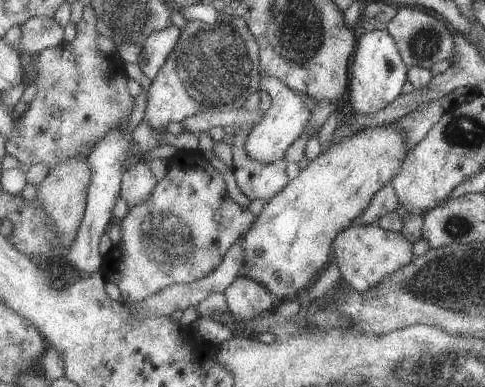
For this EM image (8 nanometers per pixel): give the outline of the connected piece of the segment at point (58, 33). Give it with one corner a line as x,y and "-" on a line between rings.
45,15
29,19
21,26
21,38
17,47
23,56
35,56
48,48
63,43
65,28
53,17

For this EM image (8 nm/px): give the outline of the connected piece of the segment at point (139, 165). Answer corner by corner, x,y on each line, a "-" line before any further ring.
139,160
122,176
121,197
125,198
128,205
133,208
144,203
153,194
157,183
157,178
151,172
147,160

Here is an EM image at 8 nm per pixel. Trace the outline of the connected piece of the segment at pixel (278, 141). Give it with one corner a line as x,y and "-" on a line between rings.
263,75
258,89
267,91
271,95
272,105
266,110
263,120
252,128
246,142
246,149
250,159
271,164
283,159
288,148
305,134
319,100
310,94
296,91
280,78
268,75

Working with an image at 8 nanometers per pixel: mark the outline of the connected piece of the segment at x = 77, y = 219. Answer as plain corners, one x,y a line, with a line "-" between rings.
87,158
67,159
50,169
47,178
37,188
37,194
51,215
58,228
62,246
69,248
76,239
86,208
88,207
88,192
92,183
91,165

